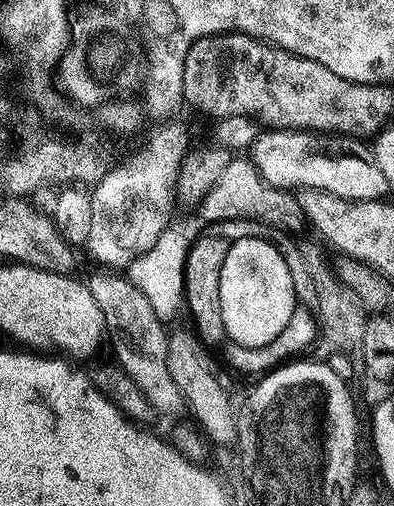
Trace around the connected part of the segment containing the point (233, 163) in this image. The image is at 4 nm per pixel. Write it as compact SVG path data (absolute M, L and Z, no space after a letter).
M232 159L224 171L220 171L220 179L208 191L208 195L202 201L200 206L201 216L207 222L210 221L234 221L237 217L243 217L243 222L258 221L260 224L270 225L273 229L291 231L304 225L302 208L298 202L297 196L293 192L285 189L277 189L264 181L258 174L251 160L238 161Z

